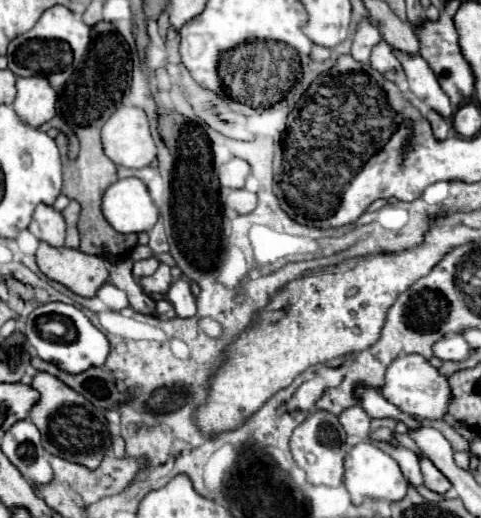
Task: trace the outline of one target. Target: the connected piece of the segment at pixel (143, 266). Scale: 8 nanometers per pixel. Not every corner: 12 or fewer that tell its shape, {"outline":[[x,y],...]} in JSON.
{"outline":[[155,257],[135,261],[131,273],[135,279],[151,275],[159,261]]}

